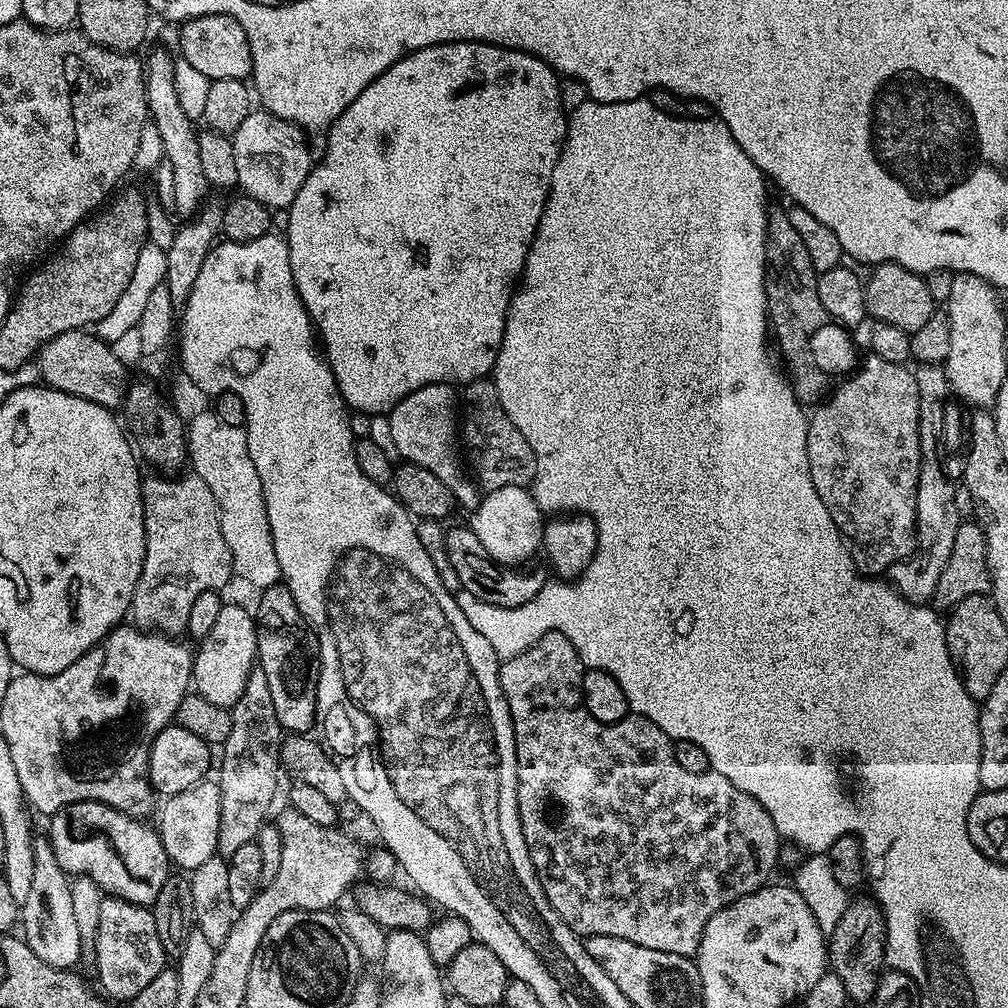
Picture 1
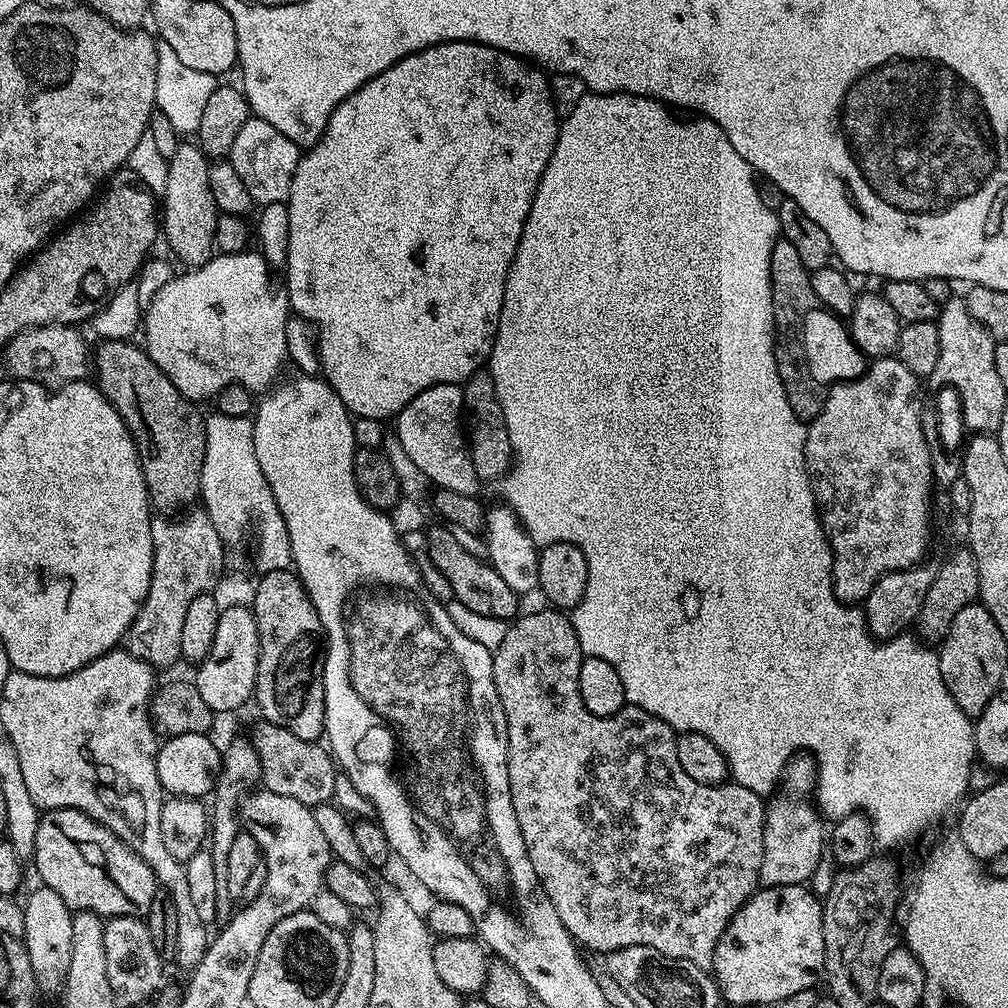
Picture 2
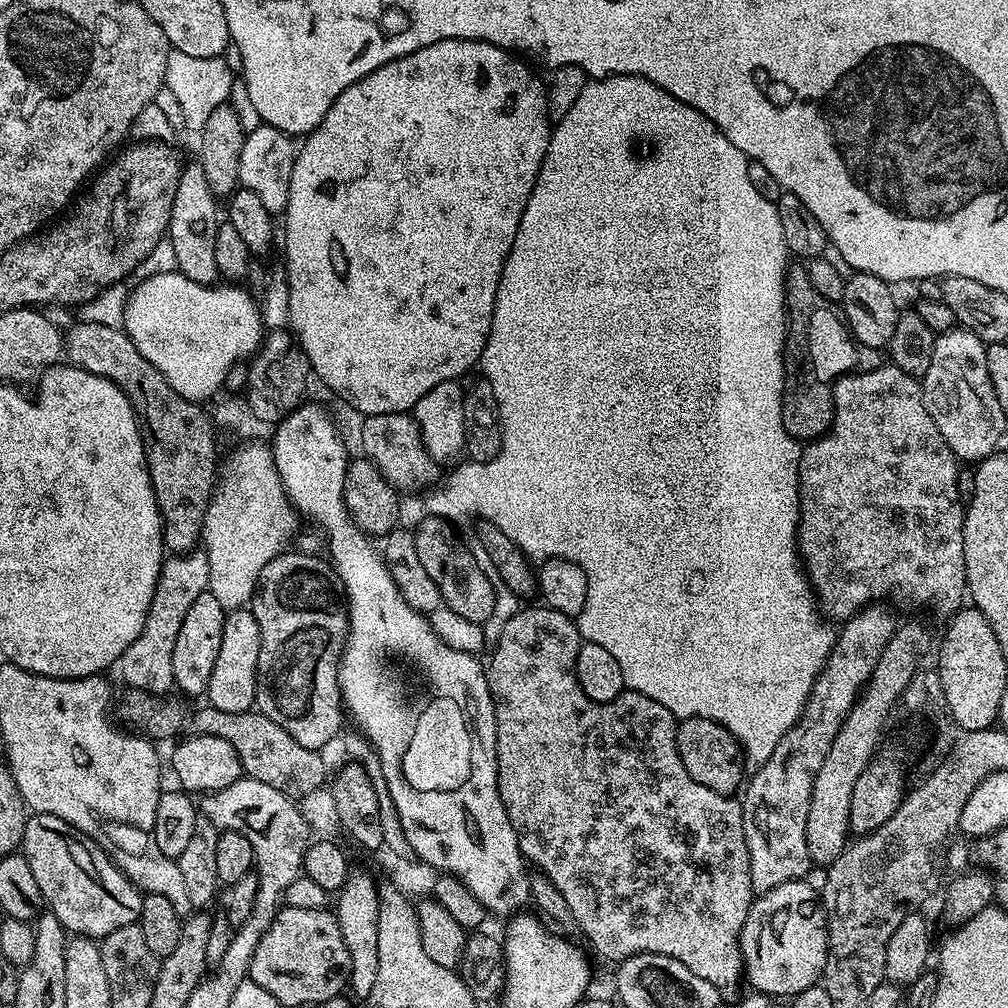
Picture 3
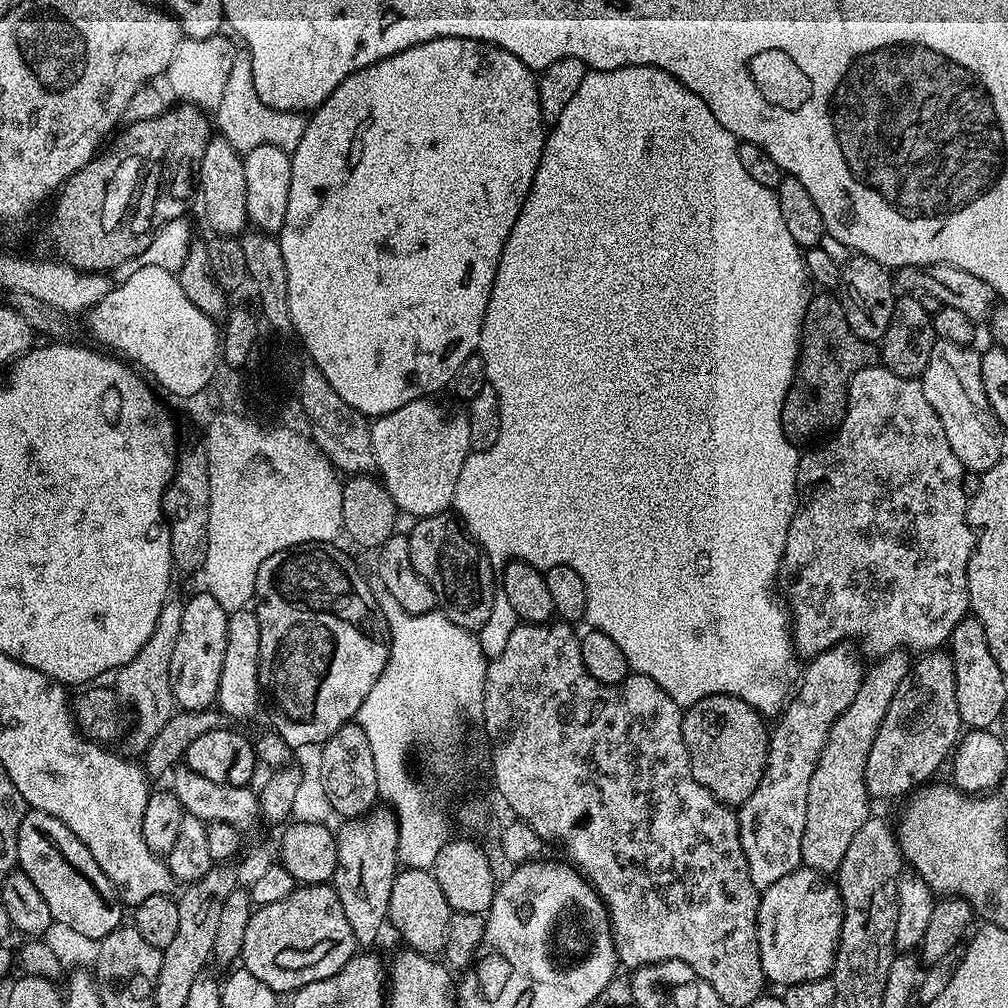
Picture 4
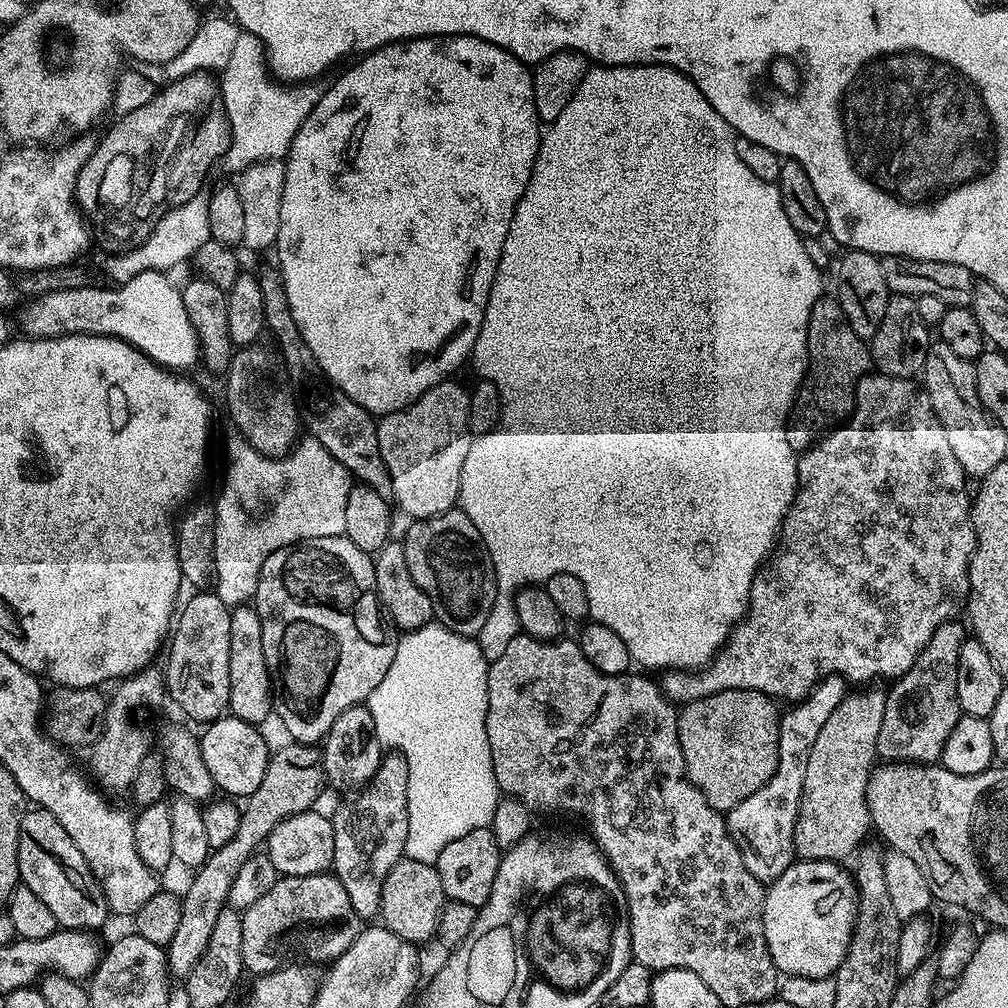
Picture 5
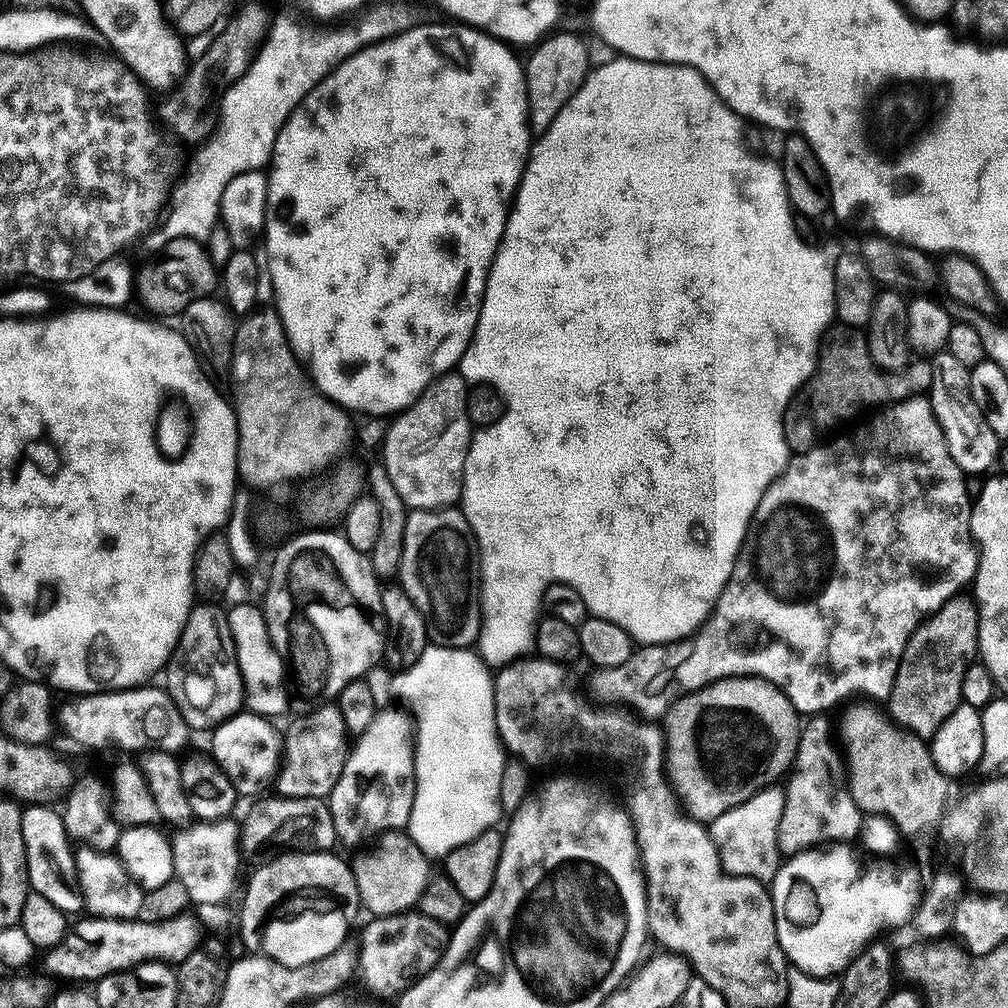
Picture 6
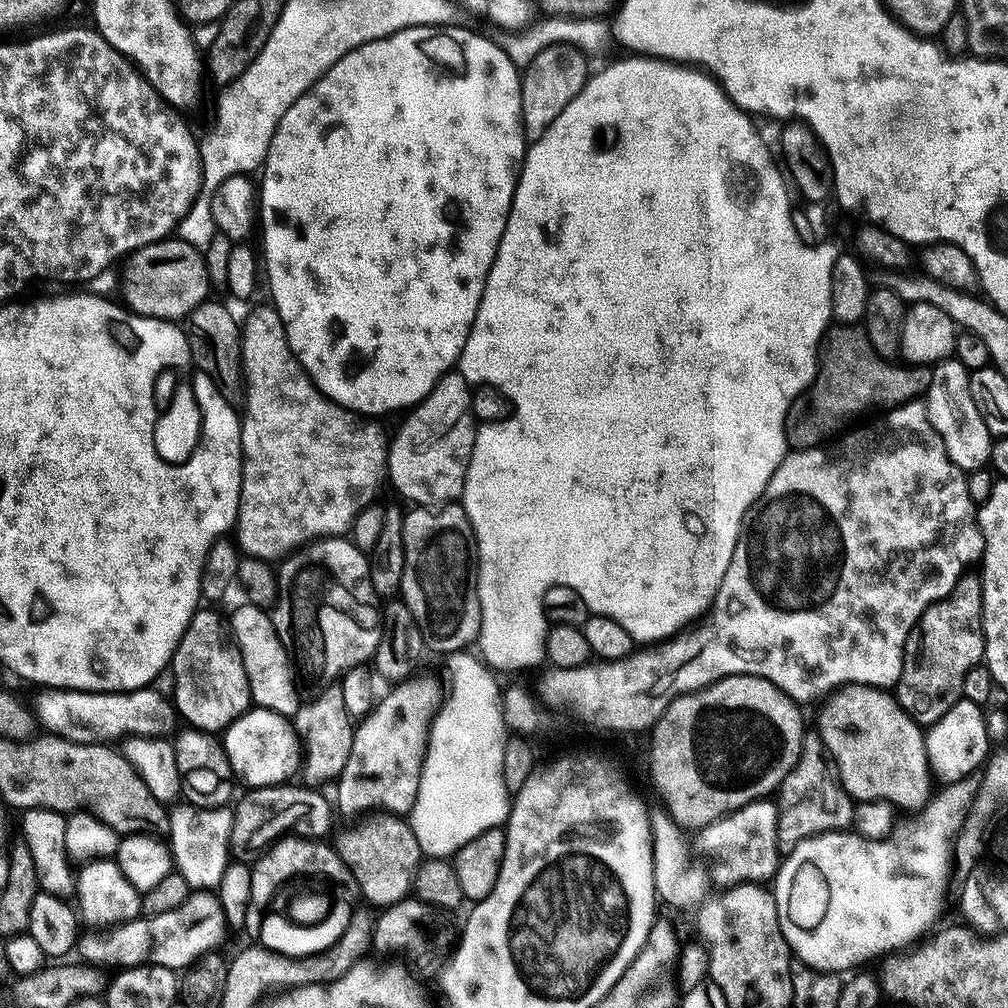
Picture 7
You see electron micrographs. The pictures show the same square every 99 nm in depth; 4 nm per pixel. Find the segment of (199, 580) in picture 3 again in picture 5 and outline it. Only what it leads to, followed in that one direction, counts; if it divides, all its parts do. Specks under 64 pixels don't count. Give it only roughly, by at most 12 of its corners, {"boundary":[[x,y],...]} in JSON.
{"boundary":[[156,666],[119,681],[88,768],[101,793],[131,789],[147,738],[132,712],[166,700]]}

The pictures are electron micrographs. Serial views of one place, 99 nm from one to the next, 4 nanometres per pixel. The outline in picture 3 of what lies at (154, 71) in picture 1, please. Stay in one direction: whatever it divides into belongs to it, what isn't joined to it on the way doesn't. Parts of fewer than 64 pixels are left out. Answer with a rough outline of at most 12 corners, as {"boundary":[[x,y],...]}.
{"boundary":[[180,169],[166,238],[176,271],[215,285],[218,197]]}

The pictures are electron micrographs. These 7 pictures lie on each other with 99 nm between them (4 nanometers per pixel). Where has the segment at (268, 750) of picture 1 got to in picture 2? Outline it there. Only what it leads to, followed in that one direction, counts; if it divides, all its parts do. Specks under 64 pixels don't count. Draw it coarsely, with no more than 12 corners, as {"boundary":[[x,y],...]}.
{"boundary":[[247,739],[222,752],[210,803],[216,920],[231,920],[226,858],[242,831],[239,810],[261,783]]}

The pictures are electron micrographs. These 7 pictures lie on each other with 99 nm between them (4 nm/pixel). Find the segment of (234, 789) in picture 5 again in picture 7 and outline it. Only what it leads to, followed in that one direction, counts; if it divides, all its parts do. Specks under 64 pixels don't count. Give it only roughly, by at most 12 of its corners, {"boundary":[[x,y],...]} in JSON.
{"boundary":[[249,707],[222,733],[237,781],[291,781],[302,768],[293,721]]}

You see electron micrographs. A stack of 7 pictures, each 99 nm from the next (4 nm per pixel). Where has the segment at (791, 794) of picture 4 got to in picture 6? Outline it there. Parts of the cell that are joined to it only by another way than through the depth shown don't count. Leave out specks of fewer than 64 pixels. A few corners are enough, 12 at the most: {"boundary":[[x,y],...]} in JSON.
{"boundary":[[780,786],[710,821],[724,871],[770,882]]}

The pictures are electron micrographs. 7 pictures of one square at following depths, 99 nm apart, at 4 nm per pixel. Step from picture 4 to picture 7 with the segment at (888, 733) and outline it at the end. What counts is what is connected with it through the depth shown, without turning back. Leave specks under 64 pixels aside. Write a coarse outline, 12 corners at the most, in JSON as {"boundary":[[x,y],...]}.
{"boundary":[[979,575],[920,615],[894,695],[921,726],[984,658]]}

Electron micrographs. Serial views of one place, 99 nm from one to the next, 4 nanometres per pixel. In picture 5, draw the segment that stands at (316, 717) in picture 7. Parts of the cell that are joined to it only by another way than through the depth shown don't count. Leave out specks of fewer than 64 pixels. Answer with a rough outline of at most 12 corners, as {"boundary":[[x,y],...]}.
{"boundary":[[319,747],[271,753],[238,831],[195,869],[166,946],[187,977],[242,862],[325,787]]}

